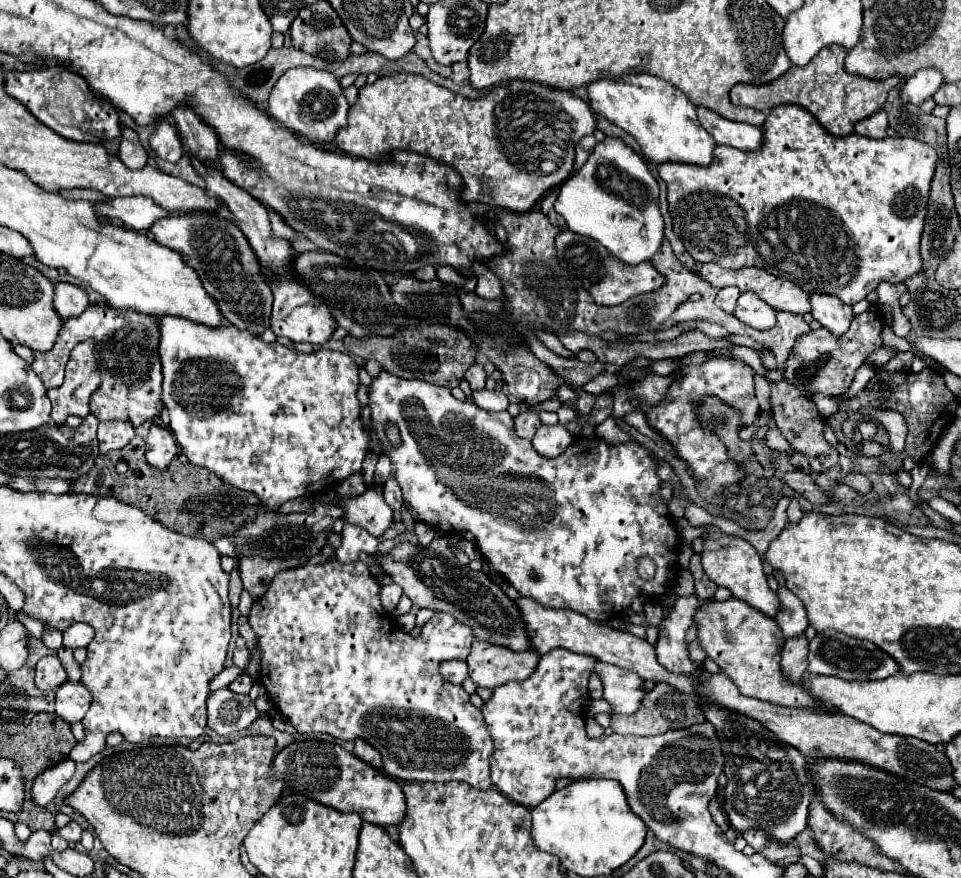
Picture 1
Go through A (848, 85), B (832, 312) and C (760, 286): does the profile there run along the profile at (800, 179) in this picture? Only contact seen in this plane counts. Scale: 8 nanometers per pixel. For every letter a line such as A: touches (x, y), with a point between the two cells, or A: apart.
A: touches (813, 117)
B: touches (833, 295)
C: touches (761, 269)

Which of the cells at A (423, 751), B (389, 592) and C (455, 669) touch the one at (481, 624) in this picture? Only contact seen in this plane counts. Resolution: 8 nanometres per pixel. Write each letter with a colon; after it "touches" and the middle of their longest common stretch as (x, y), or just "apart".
A: touches (459, 621)
B: touches (399, 587)
C: apart

